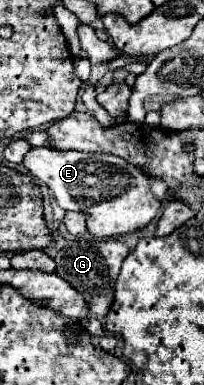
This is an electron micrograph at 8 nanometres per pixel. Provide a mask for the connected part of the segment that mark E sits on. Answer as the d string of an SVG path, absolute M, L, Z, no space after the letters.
M33 147L23 165L53 191L59 207L81 211L87 217L87 233L97 239L109 239L143 229L161 209L159 199L151 193L149 179L141 169L115 155Z

